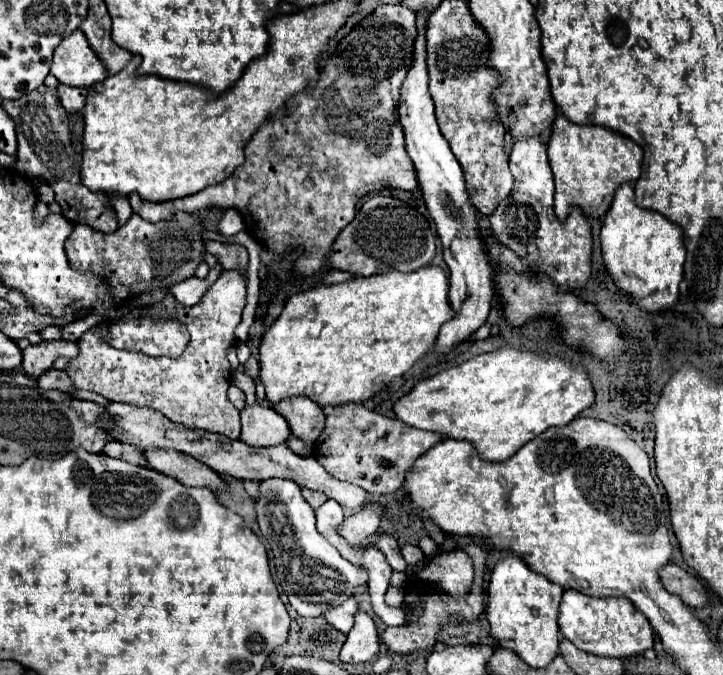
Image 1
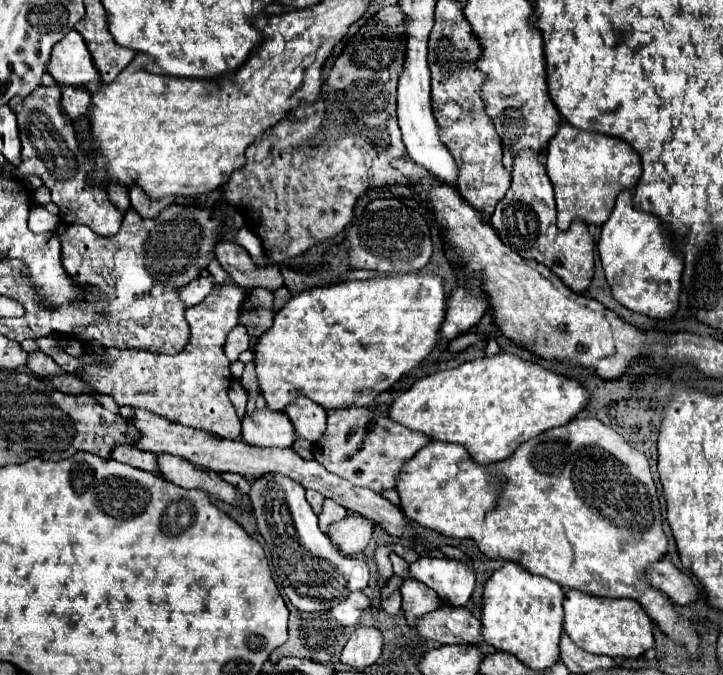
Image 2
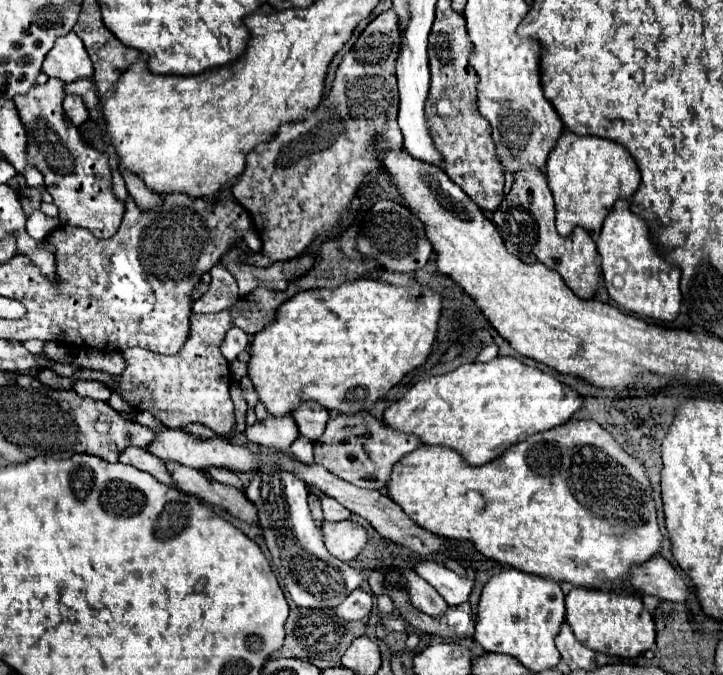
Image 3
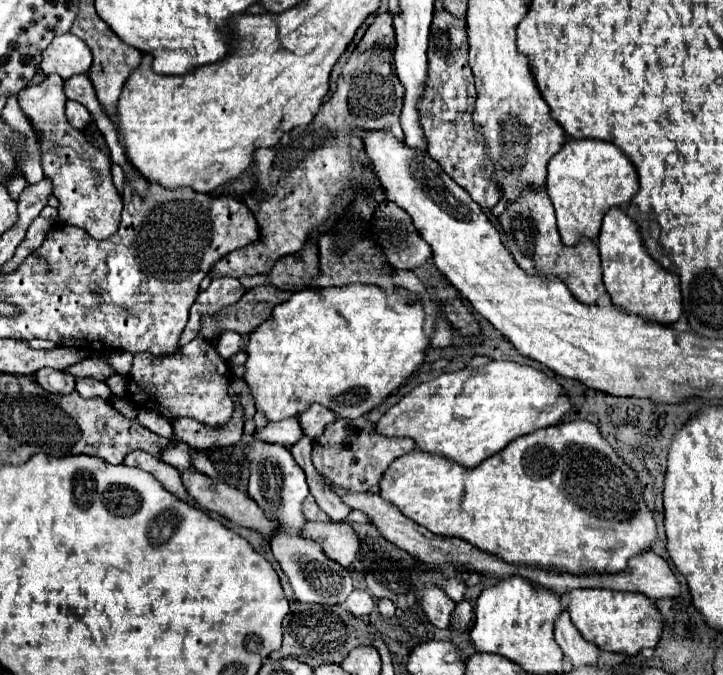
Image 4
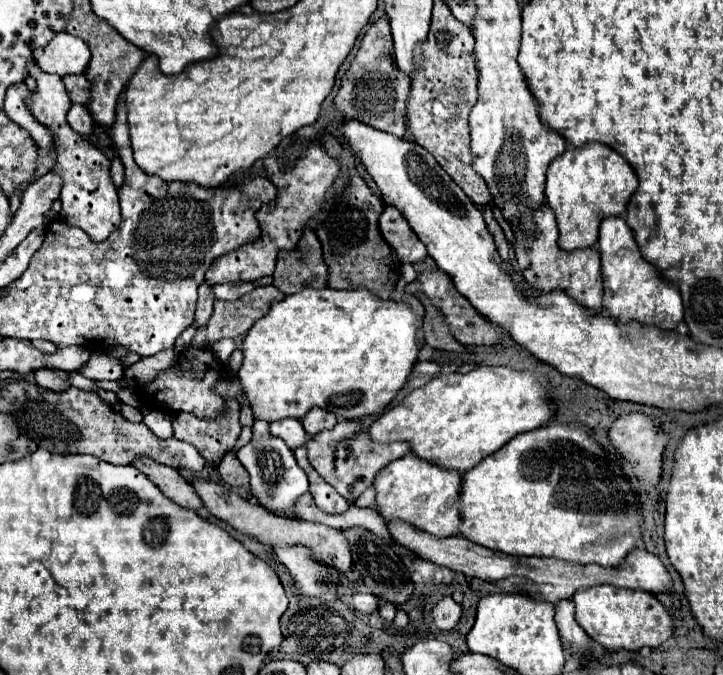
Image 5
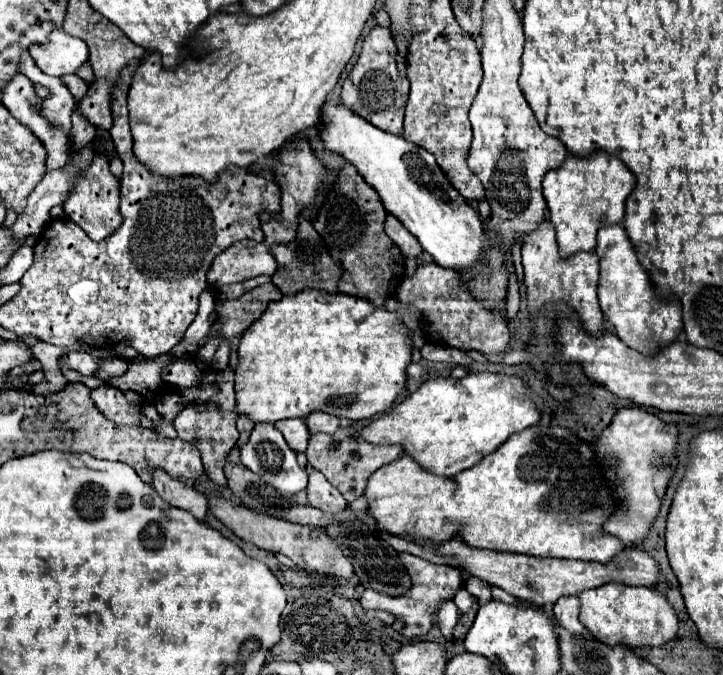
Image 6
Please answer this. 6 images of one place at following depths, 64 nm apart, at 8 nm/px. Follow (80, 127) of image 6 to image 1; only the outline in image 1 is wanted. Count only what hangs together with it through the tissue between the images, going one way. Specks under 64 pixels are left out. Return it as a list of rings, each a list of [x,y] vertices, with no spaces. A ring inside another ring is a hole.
[[[60,84],[56,90],[58,90],[58,98],[60,98],[62,106],[66,108],[66,112],[78,112],[78,110],[84,108],[84,104],[86,104],[86,90],[64,86],[64,84]]]

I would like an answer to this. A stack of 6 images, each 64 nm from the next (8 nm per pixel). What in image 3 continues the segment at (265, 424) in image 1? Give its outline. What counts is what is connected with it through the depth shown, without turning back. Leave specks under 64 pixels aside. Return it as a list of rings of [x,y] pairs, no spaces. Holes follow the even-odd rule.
[[[268,416],[266,420],[256,422],[254,426],[248,426],[244,434],[250,442],[280,450],[280,452],[286,452],[292,446],[292,442],[300,436],[292,416],[284,416],[284,418]]]

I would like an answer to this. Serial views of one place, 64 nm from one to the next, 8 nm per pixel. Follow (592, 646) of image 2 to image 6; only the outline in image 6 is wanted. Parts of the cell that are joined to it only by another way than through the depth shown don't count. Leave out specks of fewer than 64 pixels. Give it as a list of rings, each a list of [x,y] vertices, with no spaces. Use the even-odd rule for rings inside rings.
[[[608,582],[604,586],[584,590],[578,594],[582,608],[580,608],[580,622],[604,644],[616,646],[626,644],[630,648],[638,646],[662,646],[672,640],[678,632],[678,616],[668,602],[654,588],[644,586],[626,586]]]

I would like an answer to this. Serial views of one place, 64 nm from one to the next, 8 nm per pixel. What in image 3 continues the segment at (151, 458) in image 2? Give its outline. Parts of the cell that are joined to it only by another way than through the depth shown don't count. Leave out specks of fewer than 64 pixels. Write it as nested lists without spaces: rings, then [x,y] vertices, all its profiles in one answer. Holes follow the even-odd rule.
[[[130,446],[130,448],[126,448],[126,450],[120,454],[120,462],[122,462],[122,464],[132,464],[132,466],[136,466],[138,470],[150,472],[150,474],[152,474],[156,480],[160,480],[162,484],[168,484],[168,486],[176,488],[176,482],[172,480],[172,474],[168,472],[166,464],[164,464],[160,458],[152,456],[148,450]]]

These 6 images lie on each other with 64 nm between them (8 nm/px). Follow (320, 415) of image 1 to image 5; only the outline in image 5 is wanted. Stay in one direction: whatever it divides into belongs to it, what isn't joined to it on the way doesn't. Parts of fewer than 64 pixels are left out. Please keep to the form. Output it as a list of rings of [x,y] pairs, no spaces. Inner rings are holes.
[[[312,408],[302,418],[302,424],[304,424],[304,428],[306,428],[306,432],[310,436],[316,436],[322,430],[332,430],[338,424],[338,420],[336,420],[336,416],[332,412],[328,412],[324,408]]]

